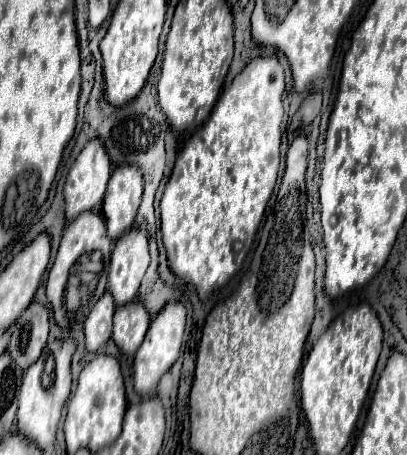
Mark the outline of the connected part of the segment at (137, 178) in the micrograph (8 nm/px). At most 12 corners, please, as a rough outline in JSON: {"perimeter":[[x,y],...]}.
{"perimeter":[[117,166],[103,216],[109,238],[131,228],[143,194],[141,170]]}

